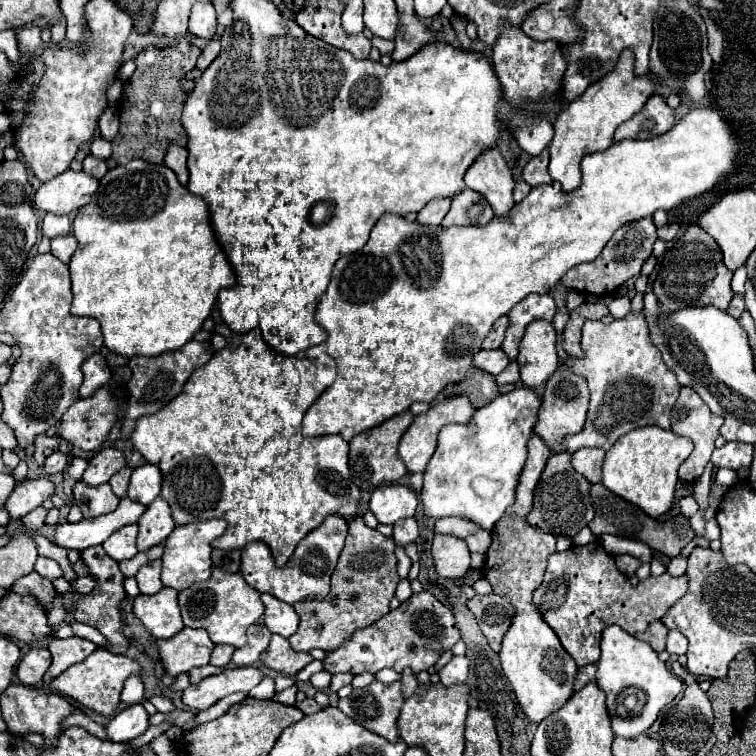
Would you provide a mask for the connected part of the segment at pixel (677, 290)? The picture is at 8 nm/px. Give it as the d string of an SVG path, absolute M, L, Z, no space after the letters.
M692 224L684 236L672 242L672 246L662 254L660 270L652 286L664 314L692 306L716 306L720 310L726 310L734 296L730 280L732 272L724 266L718 244L698 224Z

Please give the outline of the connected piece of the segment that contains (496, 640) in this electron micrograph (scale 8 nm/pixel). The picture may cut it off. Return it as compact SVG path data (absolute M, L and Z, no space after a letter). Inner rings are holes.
M476 594L474 598L468 600L468 608L472 610L472 614L478 620L480 630L484 632L484 636L488 638L492 650L500 652L500 644L502 638L506 634L506 630L510 628L516 608L512 606L512 602L500 594Z

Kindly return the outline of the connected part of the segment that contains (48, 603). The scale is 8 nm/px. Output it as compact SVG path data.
M32 572L32 574L20 578L16 584L12 584L10 590L18 592L18 594L32 594L32 596L36 596L40 600L40 604L44 606L44 610L52 608L52 600L56 596L56 590L54 590L52 582L48 578L42 578L38 572Z

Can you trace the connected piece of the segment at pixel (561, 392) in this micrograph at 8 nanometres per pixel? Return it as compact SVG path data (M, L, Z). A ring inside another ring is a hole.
M560 364L558 370L546 382L546 390L544 390L544 396L542 396L540 418L534 426L534 432L546 442L546 446L552 452L560 452L562 450L562 440L584 428L586 412L588 412L588 400L590 400L590 392L588 392L586 380L582 376L574 374L572 370L566 370L564 364Z

